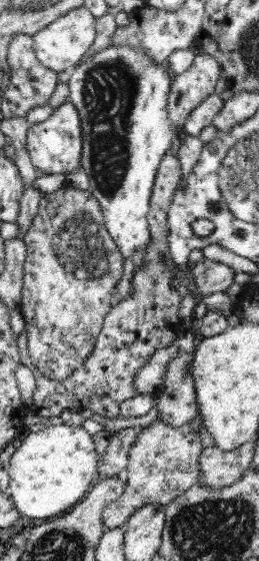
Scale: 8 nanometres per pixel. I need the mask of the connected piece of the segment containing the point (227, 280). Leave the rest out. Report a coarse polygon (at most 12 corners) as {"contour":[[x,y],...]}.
{"contour":[[203,257],[193,267],[199,296],[224,292],[237,273]]}

